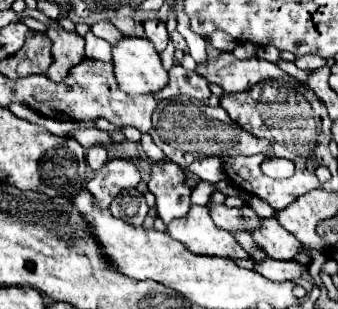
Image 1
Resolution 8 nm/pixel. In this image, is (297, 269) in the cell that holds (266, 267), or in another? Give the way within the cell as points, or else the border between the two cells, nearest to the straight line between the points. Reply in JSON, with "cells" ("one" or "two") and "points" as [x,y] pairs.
{"cells":"one","points":[[282,266]]}

